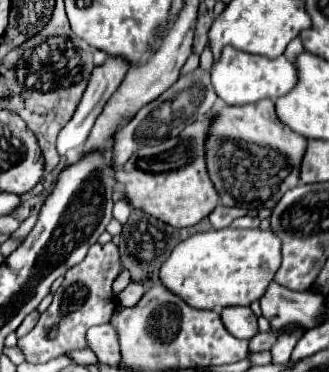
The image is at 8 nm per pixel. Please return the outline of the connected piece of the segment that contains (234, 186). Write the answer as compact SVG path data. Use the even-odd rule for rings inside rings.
M262 99L252 105L242 107L222 107L212 123L208 143L206 143L206 163L210 179L220 193L222 205L228 207L246 207L246 209L272 209L280 197L294 189L300 183L300 161L304 159L304 147L308 139L294 133L290 127L286 127L274 109L272 99Z

